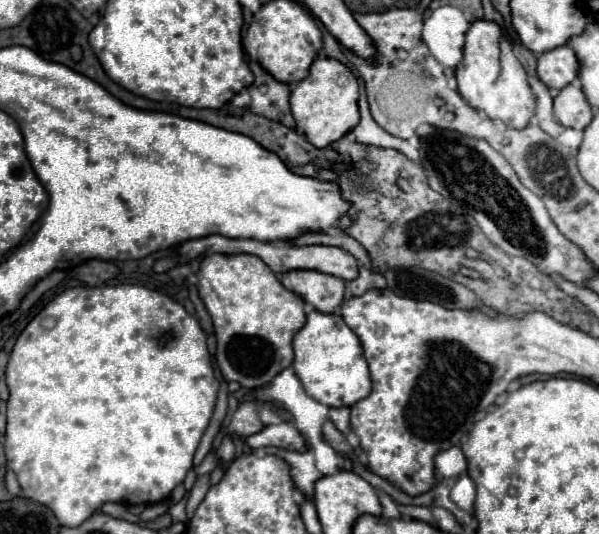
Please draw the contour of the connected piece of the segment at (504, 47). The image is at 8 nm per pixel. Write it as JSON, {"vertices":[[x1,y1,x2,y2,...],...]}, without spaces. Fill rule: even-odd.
{"vertices":[[477,19,471,23,465,35,463,59,457,65,455,75,459,83,459,93,469,105,473,105,475,109,483,109,491,119,505,121,509,127,515,129,527,127,529,119,535,113,535,97,531,93,527,75,519,59,511,51,511,43,507,39,501,39,501,27,495,21],[499,41,501,41,501,53,499,53],[519,89,529,89,529,93,523,95]]}

